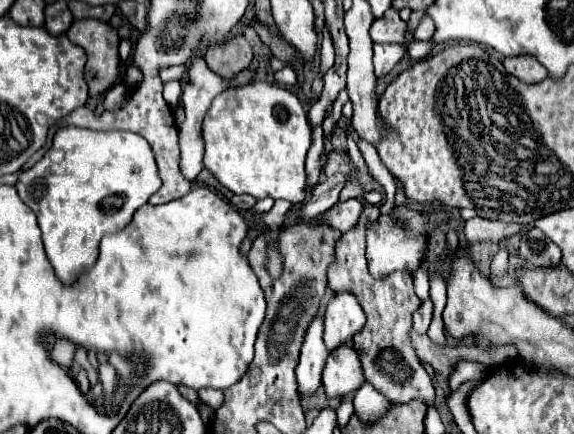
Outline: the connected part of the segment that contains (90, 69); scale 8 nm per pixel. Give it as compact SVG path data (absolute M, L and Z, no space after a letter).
M81 19L81 21L73 21L71 29L67 29L67 37L85 49L87 53L87 65L85 65L85 81L89 85L89 95L101 95L105 93L111 85L115 85L119 81L121 75L121 59L117 53L119 47L119 37L117 31L109 25L103 23L99 19Z

